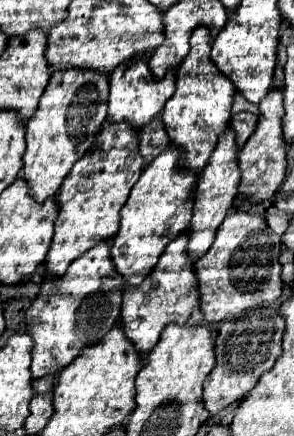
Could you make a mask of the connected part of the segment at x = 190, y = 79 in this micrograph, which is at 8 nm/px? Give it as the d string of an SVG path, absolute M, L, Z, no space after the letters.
M197 28L191 36L191 52L177 68L175 94L165 104L161 114L165 130L169 134L169 144L181 150L181 168L199 174L217 146L219 136L229 128L231 104L235 96L235 86L219 70L215 70L211 58L211 36L207 28Z

